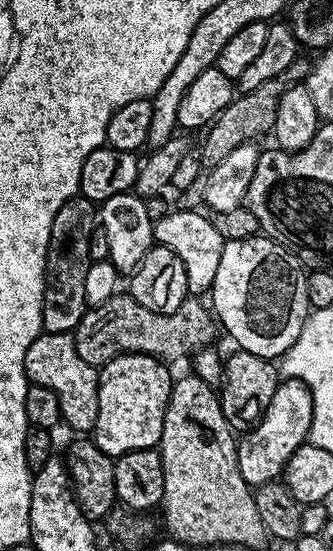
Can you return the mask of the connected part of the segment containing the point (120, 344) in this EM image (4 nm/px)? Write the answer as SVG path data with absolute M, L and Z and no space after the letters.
M117 292L106 303L86 310L82 320L72 332L78 356L86 364L99 369L120 354L141 353L172 364L175 358L195 355L201 348L207 347L212 338L214 314L199 297L184 299L172 314L159 314L139 304L138 300L126 293Z

